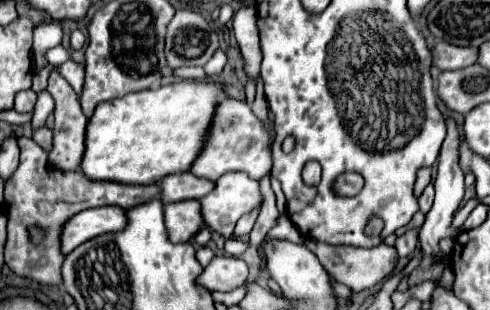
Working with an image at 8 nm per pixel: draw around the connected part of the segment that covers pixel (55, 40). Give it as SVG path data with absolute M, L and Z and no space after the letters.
M48 23L48 25L40 25L34 29L34 45L32 45L32 61L36 65L36 69L42 69L48 65L46 53L60 45L64 37L62 25L60 23Z

